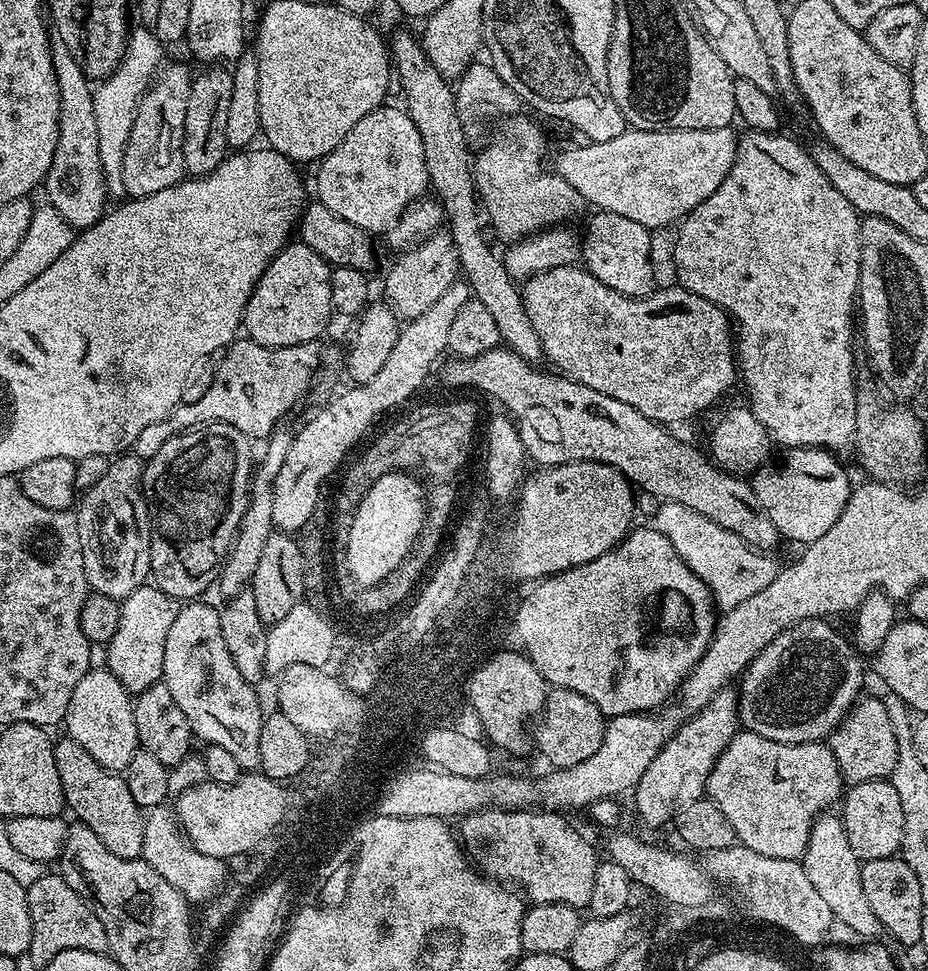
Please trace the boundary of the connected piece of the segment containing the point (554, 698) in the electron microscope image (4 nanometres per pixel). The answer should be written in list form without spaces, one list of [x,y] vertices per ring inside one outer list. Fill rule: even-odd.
[[[549,687],[544,710],[534,728],[534,744],[552,768],[578,766],[602,746],[606,717],[602,710],[582,694],[569,688]]]

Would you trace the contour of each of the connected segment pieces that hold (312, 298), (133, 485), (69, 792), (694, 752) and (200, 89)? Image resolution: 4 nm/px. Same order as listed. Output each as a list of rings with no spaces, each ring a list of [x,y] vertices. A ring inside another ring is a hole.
[[[303,242],[285,244],[283,250],[266,266],[248,299],[242,325],[247,339],[267,348],[285,348],[319,341],[328,323],[334,320],[330,302],[332,270],[332,265],[324,261],[322,254],[310,250],[310,246]]]
[[[120,454],[109,463],[105,476],[95,486],[90,486],[79,497],[75,509],[78,522],[78,538],[82,538],[82,562],[86,570],[88,587],[98,594],[106,594],[114,601],[122,602],[134,590],[149,579],[150,542],[152,521],[148,519],[148,504],[144,501],[144,464],[134,454]]]
[[[67,738],[55,741],[54,762],[58,766],[65,805],[70,812],[72,808],[76,815],[73,817],[79,823],[90,826],[90,830],[94,830],[94,834],[102,838],[102,846],[106,846],[106,850],[113,854],[118,854],[118,858],[141,859],[144,854],[142,838],[146,816],[134,802],[127,779],[121,773],[98,766],[98,762],[94,762],[94,758],[90,758],[90,754],[86,754],[86,750],[78,746],[78,742]]]
[[[728,686],[721,688],[718,694],[714,694],[714,698],[710,698],[710,702],[706,702],[706,706],[702,706],[698,714],[689,718],[670,737],[666,746],[658,750],[658,758],[654,758],[646,774],[642,774],[634,789],[636,812],[650,827],[656,828],[667,820],[669,823],[677,812],[705,795],[708,776],[741,727],[738,696],[730,689]]]
[[[208,66],[200,71],[204,72],[199,73],[197,71],[193,75],[190,98],[186,98],[186,126],[184,127],[184,141],[182,142],[182,162],[185,173],[189,177],[210,174],[230,154],[226,142],[226,118],[230,118],[230,98],[234,91],[234,78],[231,71],[224,66]]]

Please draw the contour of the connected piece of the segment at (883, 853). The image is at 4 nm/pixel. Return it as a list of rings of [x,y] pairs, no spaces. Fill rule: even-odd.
[[[891,779],[871,780],[851,785],[842,797],[842,819],[846,838],[861,862],[874,858],[890,858],[901,851],[900,843],[904,837],[904,815],[898,790],[894,790]]]

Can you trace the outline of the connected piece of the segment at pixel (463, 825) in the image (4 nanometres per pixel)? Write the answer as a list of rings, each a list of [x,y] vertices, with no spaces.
[[[483,808],[459,821],[458,836],[471,863],[483,875],[515,886],[532,904],[568,904],[584,910],[594,894],[598,857],[591,842],[568,819],[567,815],[547,810],[508,812],[504,808]]]

